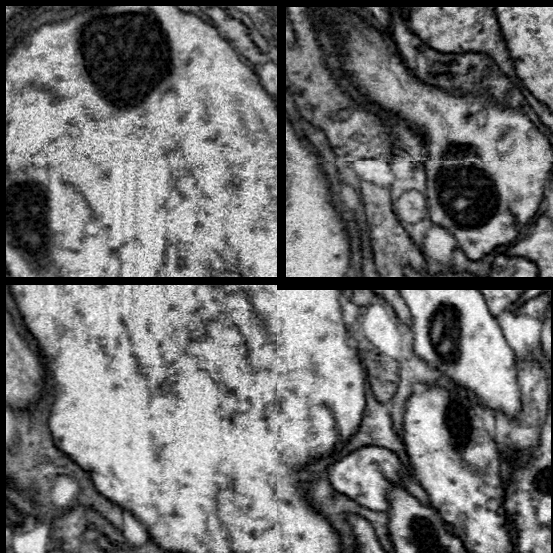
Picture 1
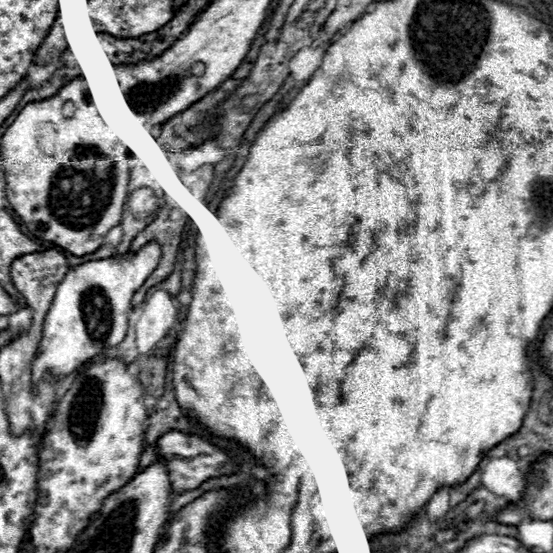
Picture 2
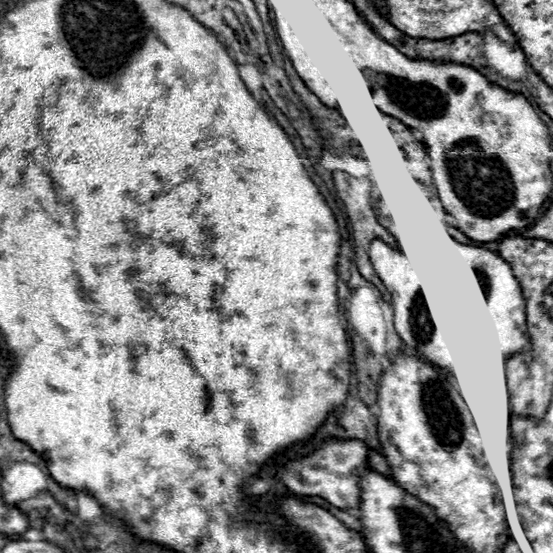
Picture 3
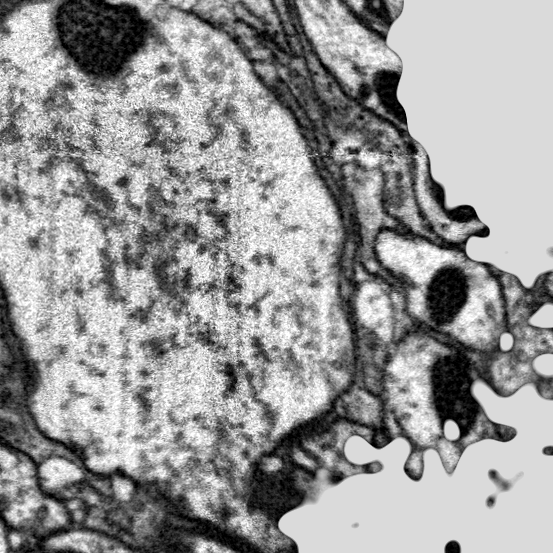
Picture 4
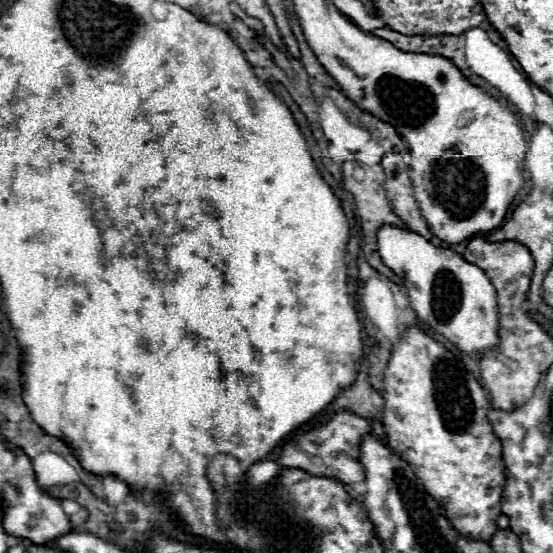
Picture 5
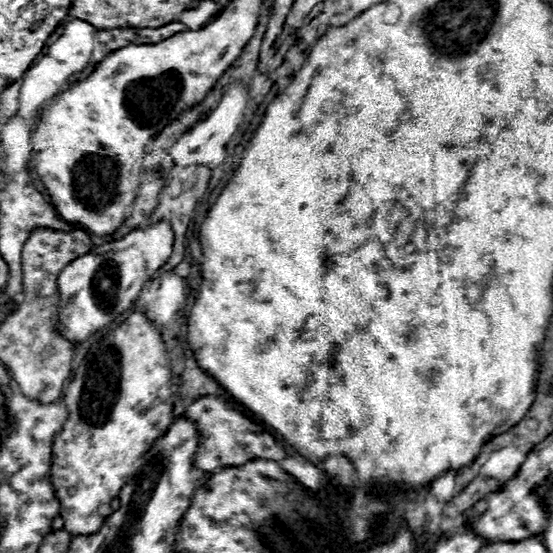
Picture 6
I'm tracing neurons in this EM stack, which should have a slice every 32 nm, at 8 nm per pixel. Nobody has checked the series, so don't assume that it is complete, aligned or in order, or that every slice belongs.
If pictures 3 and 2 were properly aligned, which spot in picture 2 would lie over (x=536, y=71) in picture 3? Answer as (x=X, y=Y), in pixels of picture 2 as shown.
(x=15, y=81)

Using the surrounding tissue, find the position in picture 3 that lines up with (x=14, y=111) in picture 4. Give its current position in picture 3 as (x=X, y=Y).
(x=1, y=112)

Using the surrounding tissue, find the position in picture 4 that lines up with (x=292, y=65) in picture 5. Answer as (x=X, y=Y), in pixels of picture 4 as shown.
(x=293, y=62)

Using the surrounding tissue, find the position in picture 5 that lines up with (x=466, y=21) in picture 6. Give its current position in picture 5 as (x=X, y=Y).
(x=84, y=21)

